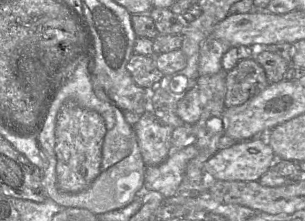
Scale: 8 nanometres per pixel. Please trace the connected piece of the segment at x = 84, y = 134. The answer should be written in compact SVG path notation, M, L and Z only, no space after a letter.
M73 100L64 102L57 113L55 126L57 186L61 191L67 193L83 191L100 174L105 134L105 121L99 113L82 108Z

